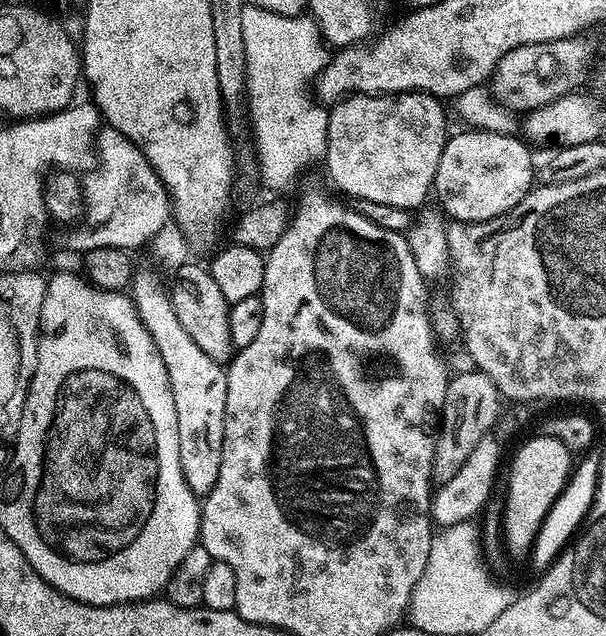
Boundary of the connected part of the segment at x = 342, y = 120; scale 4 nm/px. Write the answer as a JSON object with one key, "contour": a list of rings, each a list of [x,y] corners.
{"contour":[[[350,94],[341,102],[328,110],[328,150],[324,153],[323,161],[328,162],[328,174],[332,177],[332,182],[341,190],[341,195],[355,200],[374,200],[378,204],[390,204],[394,208],[415,211],[416,206],[423,204],[434,190],[436,173],[438,172],[438,160],[442,160],[442,148],[446,148],[450,137],[448,130],[448,118],[444,115],[445,103],[441,99],[434,97],[433,94]]]}

